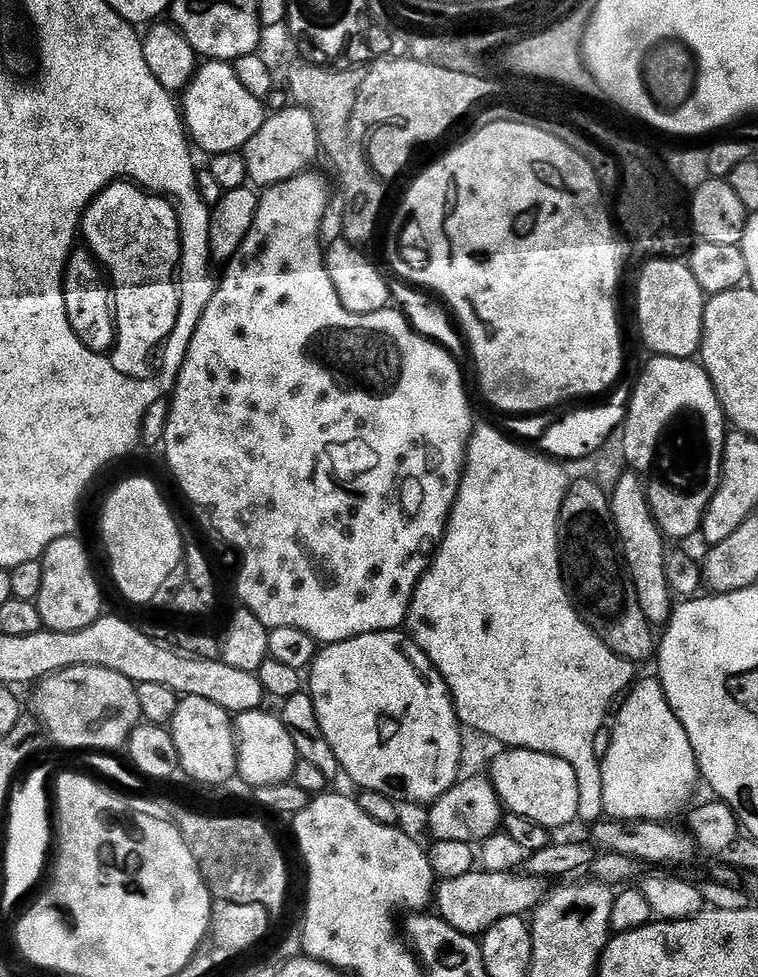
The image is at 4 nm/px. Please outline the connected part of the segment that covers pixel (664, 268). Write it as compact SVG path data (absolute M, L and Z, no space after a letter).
M652 258L636 284L636 320L649 353L670 358L693 359L704 341L706 293L694 282L694 274L680 258Z

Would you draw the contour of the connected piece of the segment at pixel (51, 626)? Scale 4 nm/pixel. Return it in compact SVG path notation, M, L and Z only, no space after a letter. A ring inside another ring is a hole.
M73 534L66 538L58 538L58 542L44 550L42 586L38 590L35 603L38 606L38 614L42 614L44 628L49 632L86 630L86 626L100 619L105 611L100 584L92 573L92 560L78 537L79 535Z

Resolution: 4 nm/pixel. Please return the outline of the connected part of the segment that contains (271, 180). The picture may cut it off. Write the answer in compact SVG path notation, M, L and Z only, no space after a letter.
M297 104L290 105L274 115L269 115L242 151L246 158L249 181L258 188L272 187L288 181L294 176L299 176L307 171L320 154L321 133L313 115L308 110Z

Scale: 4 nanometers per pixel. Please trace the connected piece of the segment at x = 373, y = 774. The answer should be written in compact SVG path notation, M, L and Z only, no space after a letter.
M403 631L371 632L321 647L307 673L306 691L314 702L314 710L318 714L318 726L322 726L322 734L326 734L326 742L330 742L330 746L334 746L334 754L338 758L343 775L345 777L348 775L357 784L357 789L381 792L396 798L405 796L406 799L413 800L416 804L428 806L439 796L449 792L458 782L458 777L461 775L461 773L459 774L460 755L464 752L464 740L460 737L462 725L456 716L456 707L452 705L452 695L448 693L448 687L442 674L438 674L438 670L432 665L430 658L426 658L426 654L413 642L412 637Z

